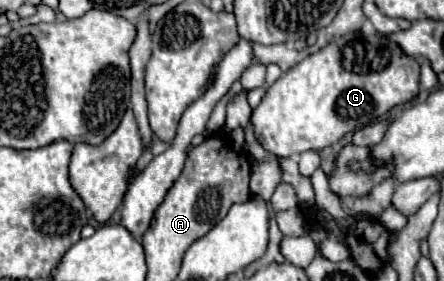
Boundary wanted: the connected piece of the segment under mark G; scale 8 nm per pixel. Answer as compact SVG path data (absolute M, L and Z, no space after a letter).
M362 32L344 34L344 36L340 36L338 40L332 40L332 42L330 42L328 46L324 46L322 50L318 50L316 54L310 54L306 60L302 60L300 64L296 64L296 66L290 68L288 72L284 72L284 74L268 88L268 92L266 92L264 98L262 98L262 102L260 102L258 108L254 108L254 112L252 112L254 136L256 136L256 140L264 146L266 152L270 152L270 154L274 154L274 156L280 156L280 158L282 158L282 156L298 156L298 154L302 154L302 152L306 152L306 150L320 150L320 148L326 148L326 146L338 142L344 134L348 134L348 132L352 132L352 130L356 130L356 128L362 128L364 124L372 122L374 118L384 116L390 108L414 100L414 98L418 96L418 78L420 78L420 64L418 64L414 58L406 56L406 54L404 54L392 40L388 40L386 36L382 36L382 34L370 34L370 36L366 36L366 34L362 34Z

